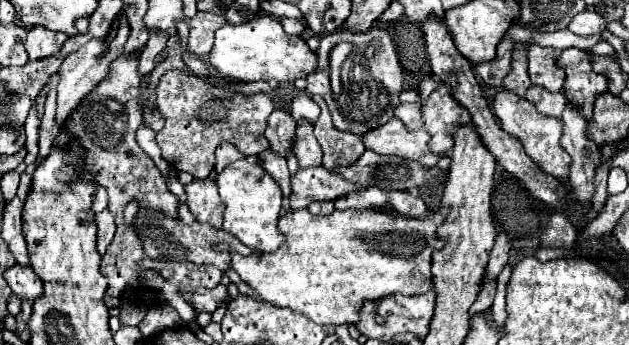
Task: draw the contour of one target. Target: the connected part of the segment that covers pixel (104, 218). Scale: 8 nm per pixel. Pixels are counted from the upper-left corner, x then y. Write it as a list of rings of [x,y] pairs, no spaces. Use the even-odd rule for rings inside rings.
[[[109,209],[101,211],[95,217],[95,225],[97,225],[97,251],[103,255],[115,235],[115,223],[113,223],[113,215],[109,215]]]

